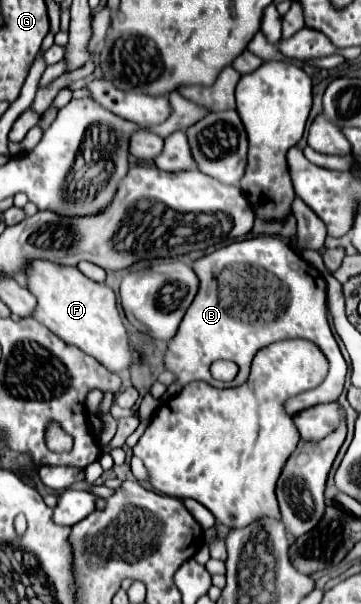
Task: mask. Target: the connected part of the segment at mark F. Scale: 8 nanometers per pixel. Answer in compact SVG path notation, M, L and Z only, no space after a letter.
M37 260L33 266L29 264L23 276L27 278L29 292L37 298L37 308L33 310L33 318L37 322L45 324L67 344L73 344L93 356L107 370L123 372L129 368L129 336L117 312L115 292L109 286L89 280L75 266L49 264L47 260Z

